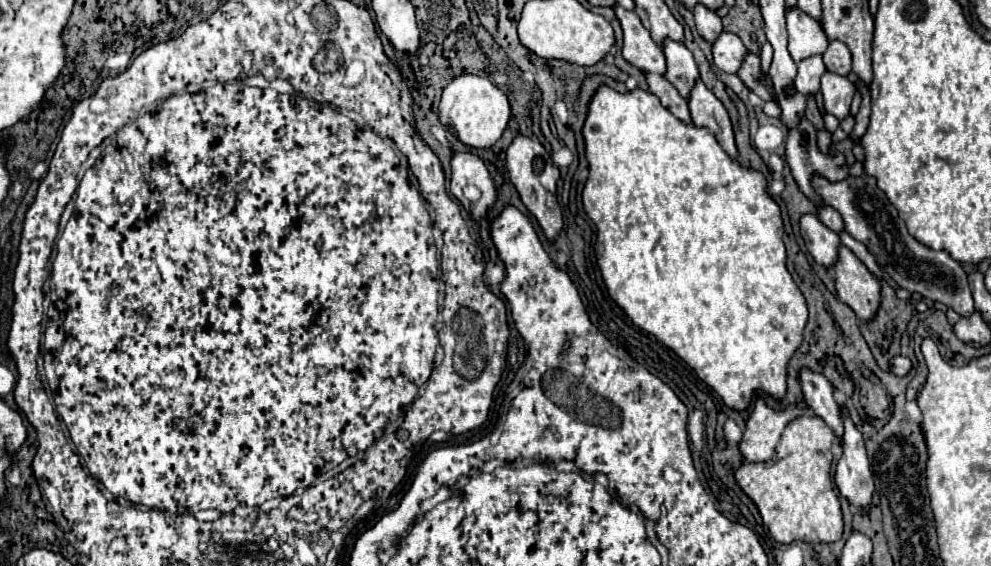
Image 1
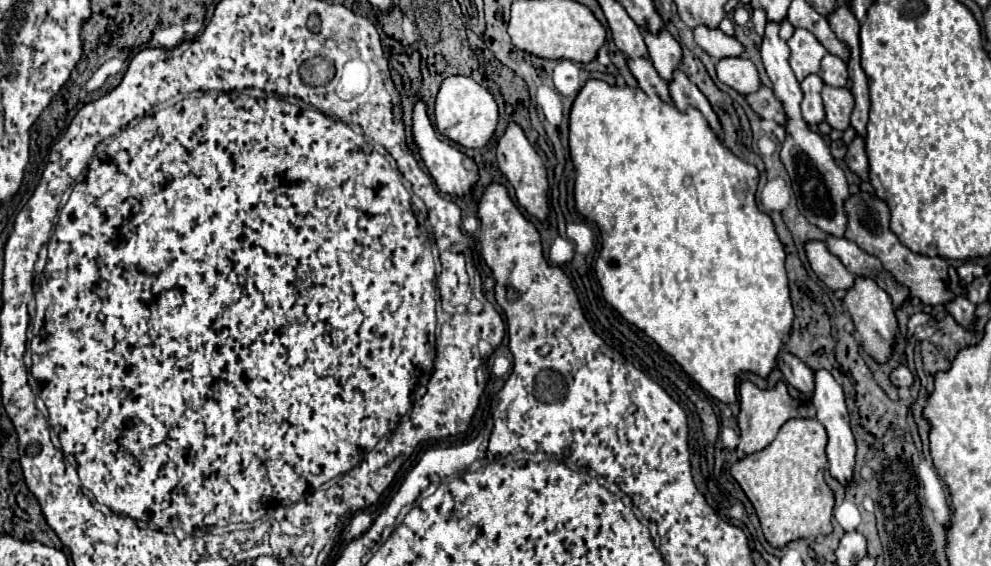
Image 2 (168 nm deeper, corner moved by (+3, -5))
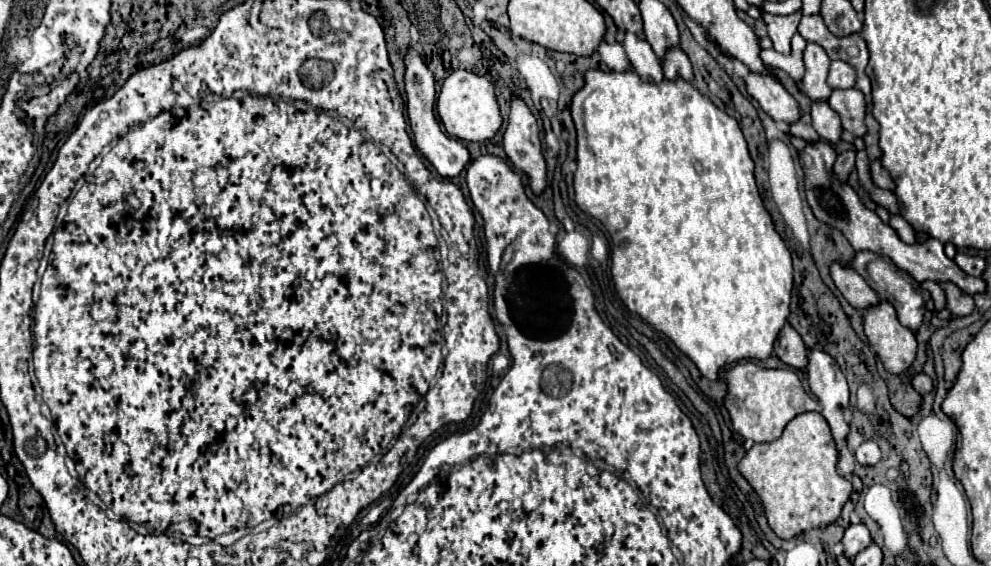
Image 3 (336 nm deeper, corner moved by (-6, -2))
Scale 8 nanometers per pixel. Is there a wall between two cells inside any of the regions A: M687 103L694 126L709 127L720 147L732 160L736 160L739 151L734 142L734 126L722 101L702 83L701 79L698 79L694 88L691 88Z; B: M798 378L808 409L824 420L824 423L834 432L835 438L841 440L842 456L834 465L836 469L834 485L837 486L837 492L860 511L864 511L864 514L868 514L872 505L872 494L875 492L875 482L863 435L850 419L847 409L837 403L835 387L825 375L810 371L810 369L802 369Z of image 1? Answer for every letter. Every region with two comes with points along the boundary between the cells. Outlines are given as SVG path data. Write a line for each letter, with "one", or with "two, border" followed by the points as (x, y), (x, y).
A: one
B: two, border (841, 406), (844, 427), (841, 439)

